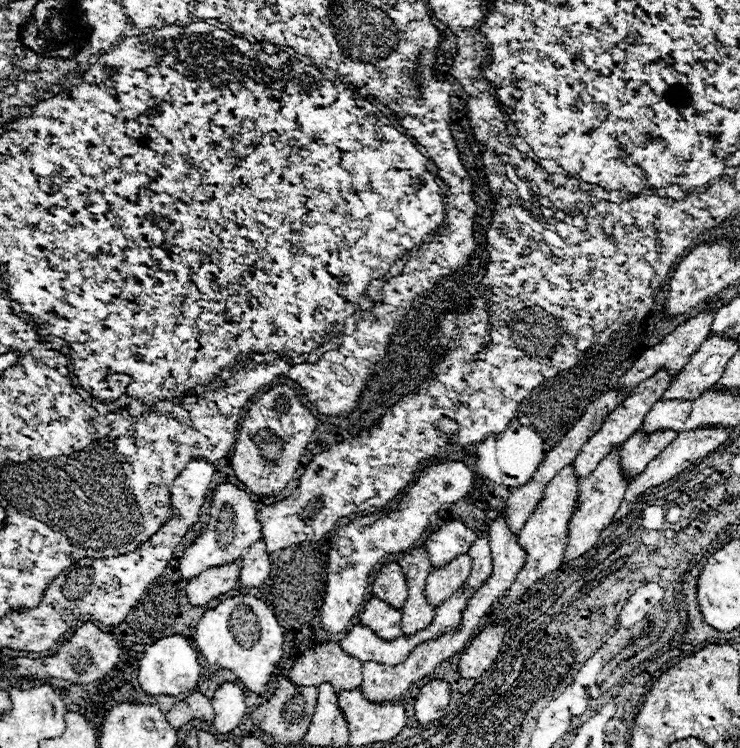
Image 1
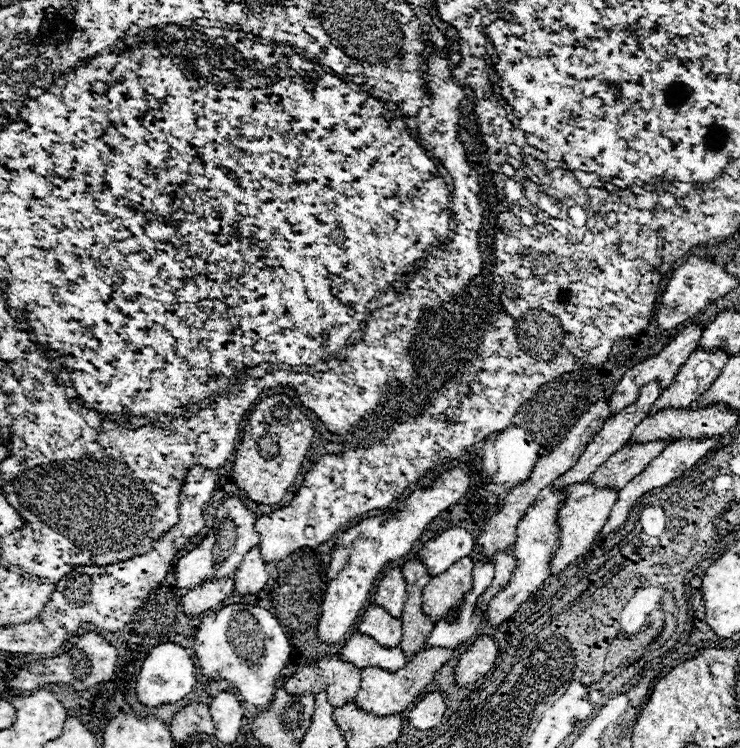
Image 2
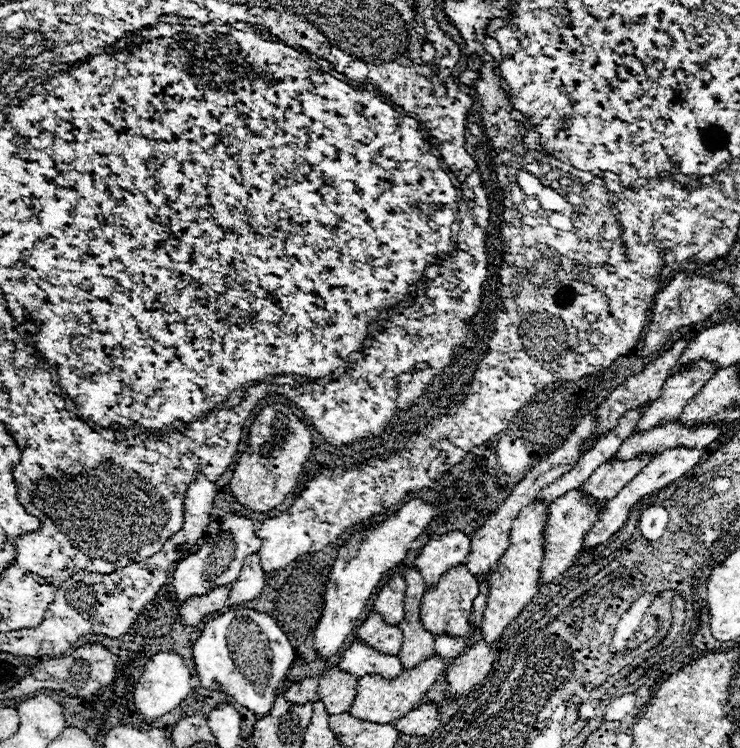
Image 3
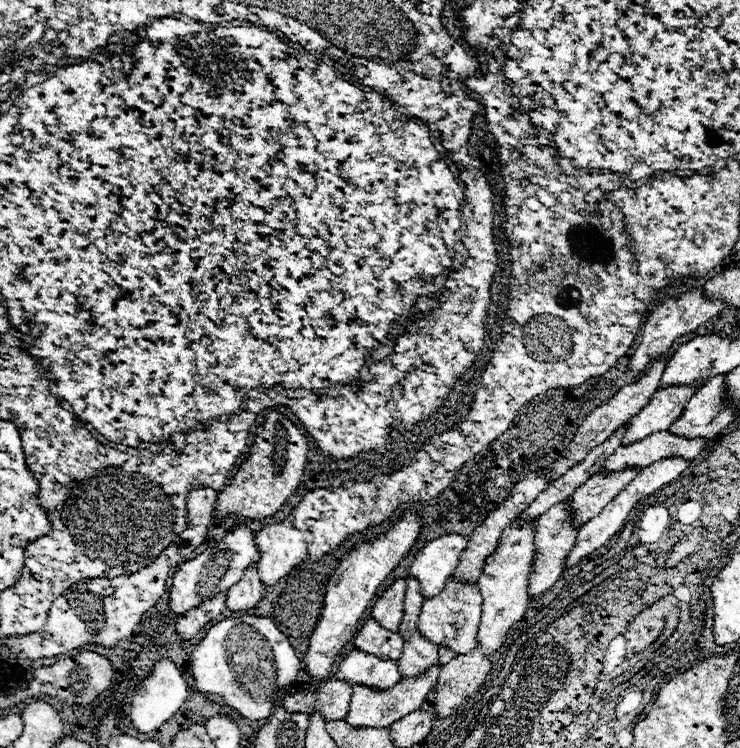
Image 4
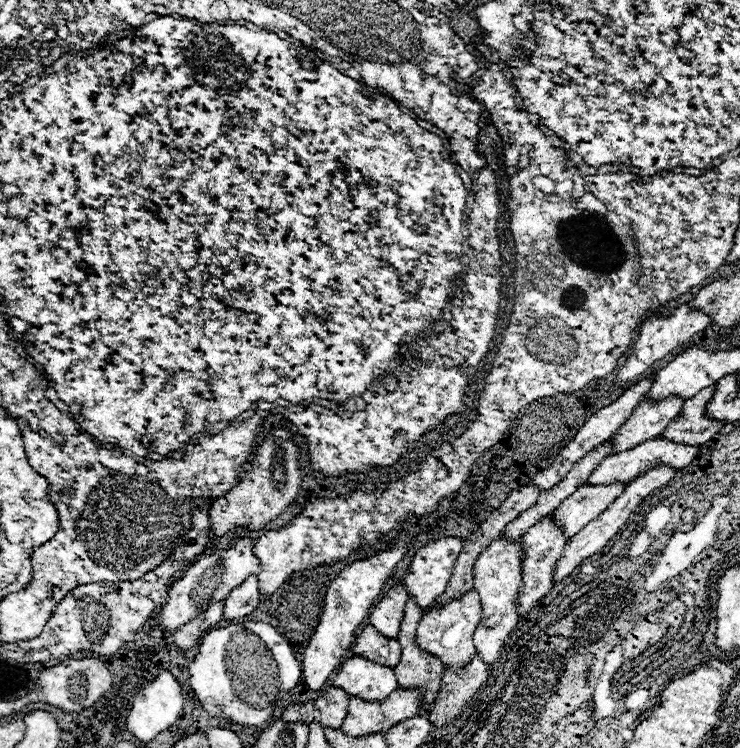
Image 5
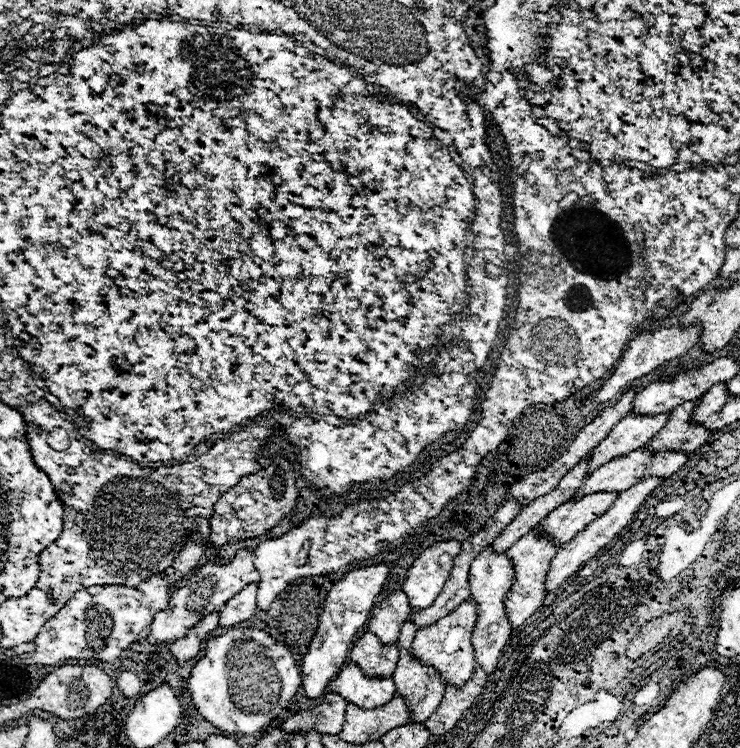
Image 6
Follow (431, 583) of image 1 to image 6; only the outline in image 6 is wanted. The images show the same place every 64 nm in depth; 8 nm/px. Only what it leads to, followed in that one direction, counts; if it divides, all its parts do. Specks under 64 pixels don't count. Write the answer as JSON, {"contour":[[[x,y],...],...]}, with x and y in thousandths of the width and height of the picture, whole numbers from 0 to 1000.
{"contour":[[[638,799],[627,802],[597,829],[589,829],[578,840],[568,840],[557,858],[557,874],[565,877],[573,888],[581,888],[595,896],[597,909],[624,917],[641,898],[641,866],[638,866],[638,842],[643,837],[643,805]]]}

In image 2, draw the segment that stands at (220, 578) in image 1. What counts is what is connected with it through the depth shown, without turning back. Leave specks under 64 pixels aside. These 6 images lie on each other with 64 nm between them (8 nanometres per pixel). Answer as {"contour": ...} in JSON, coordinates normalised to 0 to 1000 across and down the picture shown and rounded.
{"contour":[[[316,770],[300,775],[278,775],[268,786],[257,786],[249,794],[246,810],[254,821],[276,821],[278,816],[295,813],[316,791]]]}

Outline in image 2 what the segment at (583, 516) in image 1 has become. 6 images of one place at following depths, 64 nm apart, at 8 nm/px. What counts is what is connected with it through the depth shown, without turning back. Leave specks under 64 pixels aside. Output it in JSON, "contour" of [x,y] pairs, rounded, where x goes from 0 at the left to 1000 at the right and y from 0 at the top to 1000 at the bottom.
{"contour":[[[792,642],[786,647],[773,647],[768,652],[768,668],[754,684],[759,717],[757,717],[757,733],[746,746],[746,767],[759,765],[770,751],[776,751],[781,743],[786,743],[797,735],[797,730],[805,725],[808,711],[819,703],[819,695],[822,695],[824,682],[832,674],[832,668],[835,668],[835,655],[805,652],[797,642]]]}

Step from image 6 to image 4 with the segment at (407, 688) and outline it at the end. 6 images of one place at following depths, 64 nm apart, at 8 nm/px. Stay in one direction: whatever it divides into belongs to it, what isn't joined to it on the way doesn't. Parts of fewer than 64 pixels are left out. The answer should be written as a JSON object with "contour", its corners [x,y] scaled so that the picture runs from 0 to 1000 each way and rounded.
{"contour":[[[549,773],[551,789],[546,802],[546,829],[541,834],[541,848],[546,853],[546,869],[538,880],[538,896],[543,904],[565,904],[581,888],[592,885],[592,869],[565,845],[565,824],[570,813],[568,781],[559,773]]]}

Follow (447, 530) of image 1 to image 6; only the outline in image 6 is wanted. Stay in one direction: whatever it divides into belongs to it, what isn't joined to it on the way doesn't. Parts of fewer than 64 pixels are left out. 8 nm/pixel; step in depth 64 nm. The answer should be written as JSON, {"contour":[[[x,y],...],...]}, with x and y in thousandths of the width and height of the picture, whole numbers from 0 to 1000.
{"contour":[[[597,722],[565,741],[551,762],[543,789],[559,816],[578,813],[589,797],[597,791],[603,775],[611,765],[611,751],[622,738],[622,725]]]}

